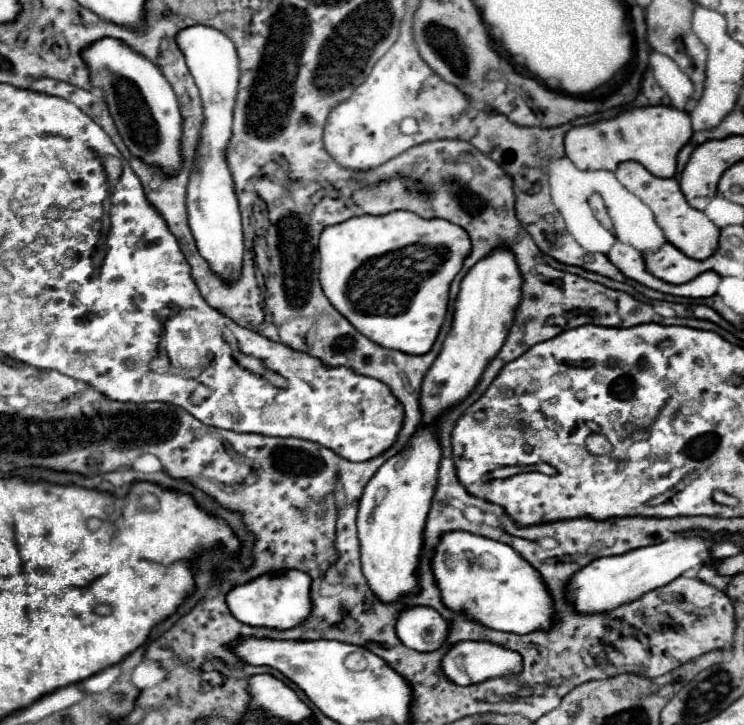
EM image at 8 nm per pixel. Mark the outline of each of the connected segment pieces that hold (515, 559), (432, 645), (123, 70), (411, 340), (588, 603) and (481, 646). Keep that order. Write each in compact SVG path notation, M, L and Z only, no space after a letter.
M470 532L444 534L436 550L436 556L432 560L432 570L440 586L444 604L454 612L468 614L468 618L492 630L502 630L502 632L512 632L512 634L530 634L538 630L548 632L554 624L554 602L540 572L508 544L490 540L484 536L476 536Z
M408 608L400 612L396 634L408 648L418 652L432 652L446 642L448 620L444 620L434 608Z
M102 38L82 52L90 68L92 86L104 94L110 114L128 150L148 164L158 166L164 174L176 174L182 164L180 134L182 116L176 94L162 72L142 54L134 52L116 38Z
M396 210L384 216L358 216L342 224L328 226L320 236L320 284L332 306L372 342L406 354L426 354L438 338L450 300L450 284L462 270L472 242L458 224L442 218L424 220L414 212Z
M700 536L674 538L654 546L626 552L622 556L598 558L574 574L568 584L568 600L576 604L578 612L610 612L616 606L638 600L644 592L656 590L672 582L680 574L706 564L710 558L710 544Z
M458 642L444 656L442 670L452 682L460 686L470 686L470 684L478 684L478 682L498 678L498 676L518 674L522 670L522 656L518 652L512 652L492 642Z

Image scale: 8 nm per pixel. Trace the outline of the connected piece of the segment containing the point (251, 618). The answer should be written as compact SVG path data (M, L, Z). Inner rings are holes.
M288 570L280 576L260 576L244 586L234 588L228 596L228 608L236 616L236 620L250 626L266 626L274 630L288 630L296 624L302 624L312 612L310 598L312 578L300 570Z

